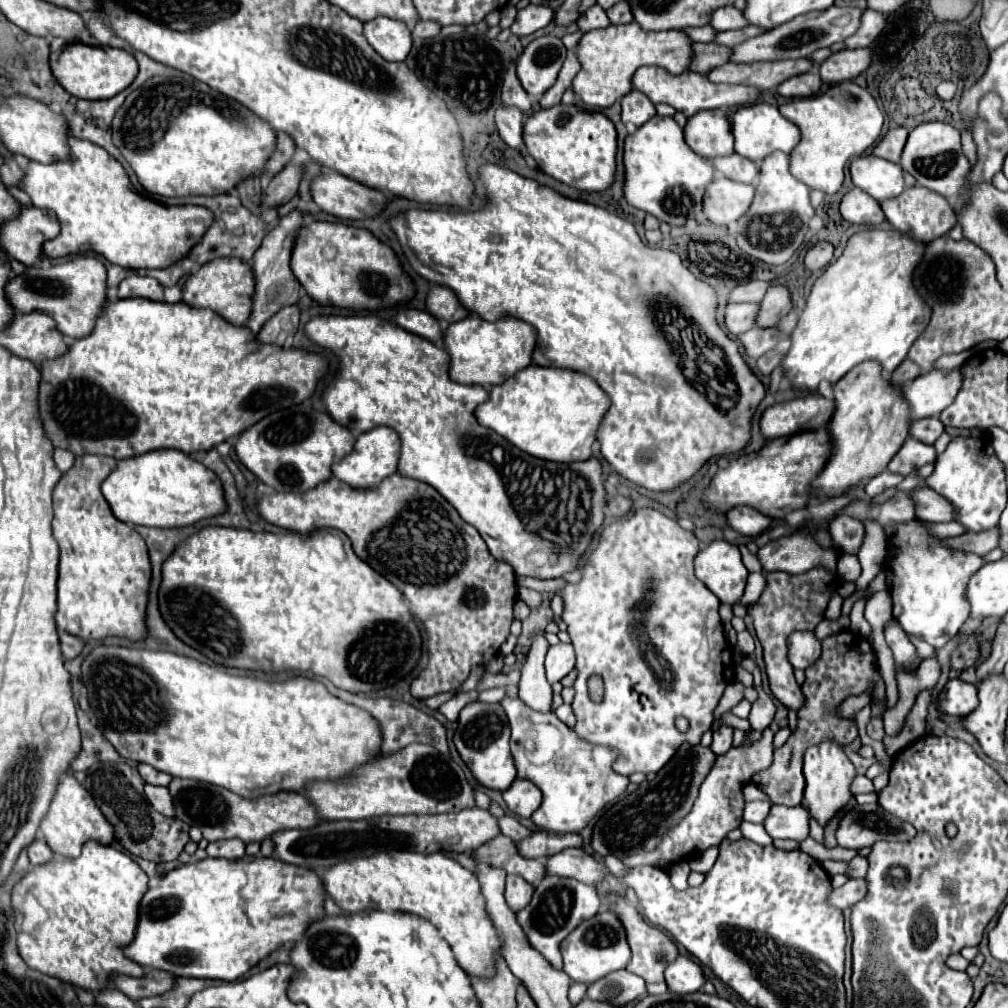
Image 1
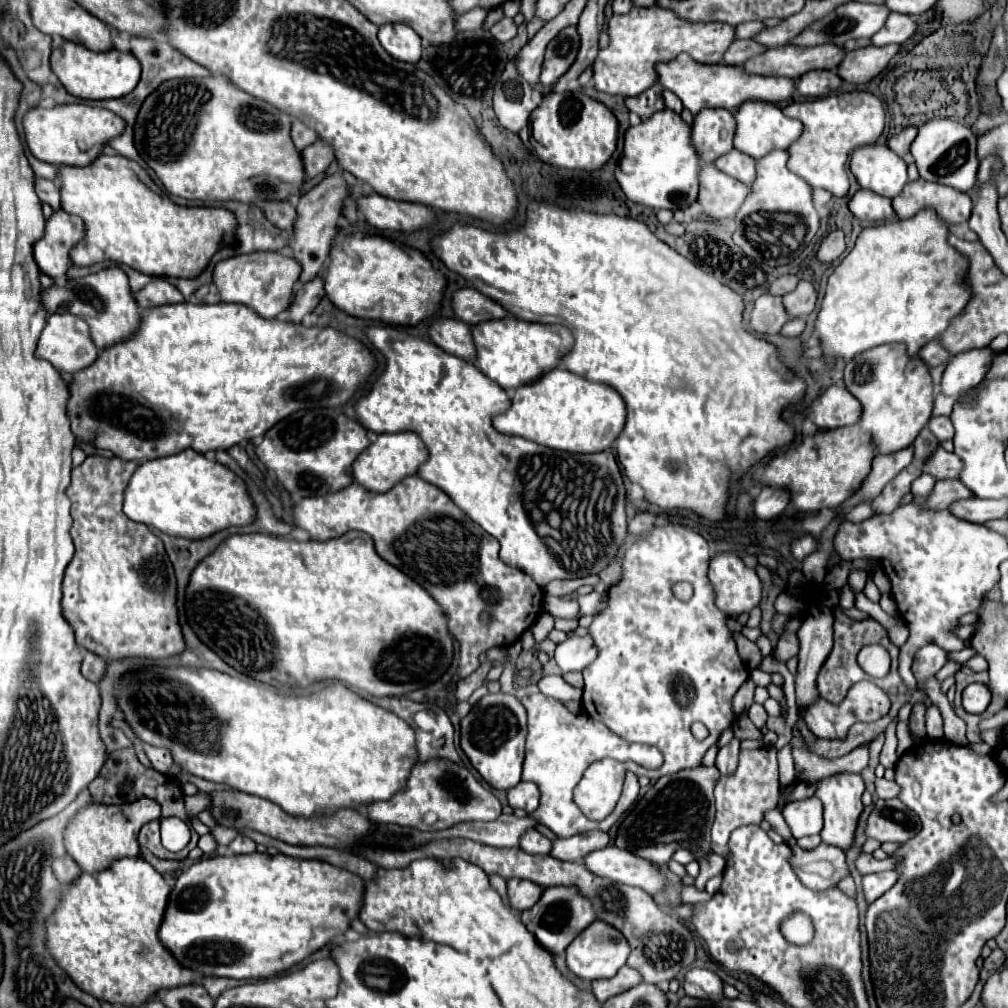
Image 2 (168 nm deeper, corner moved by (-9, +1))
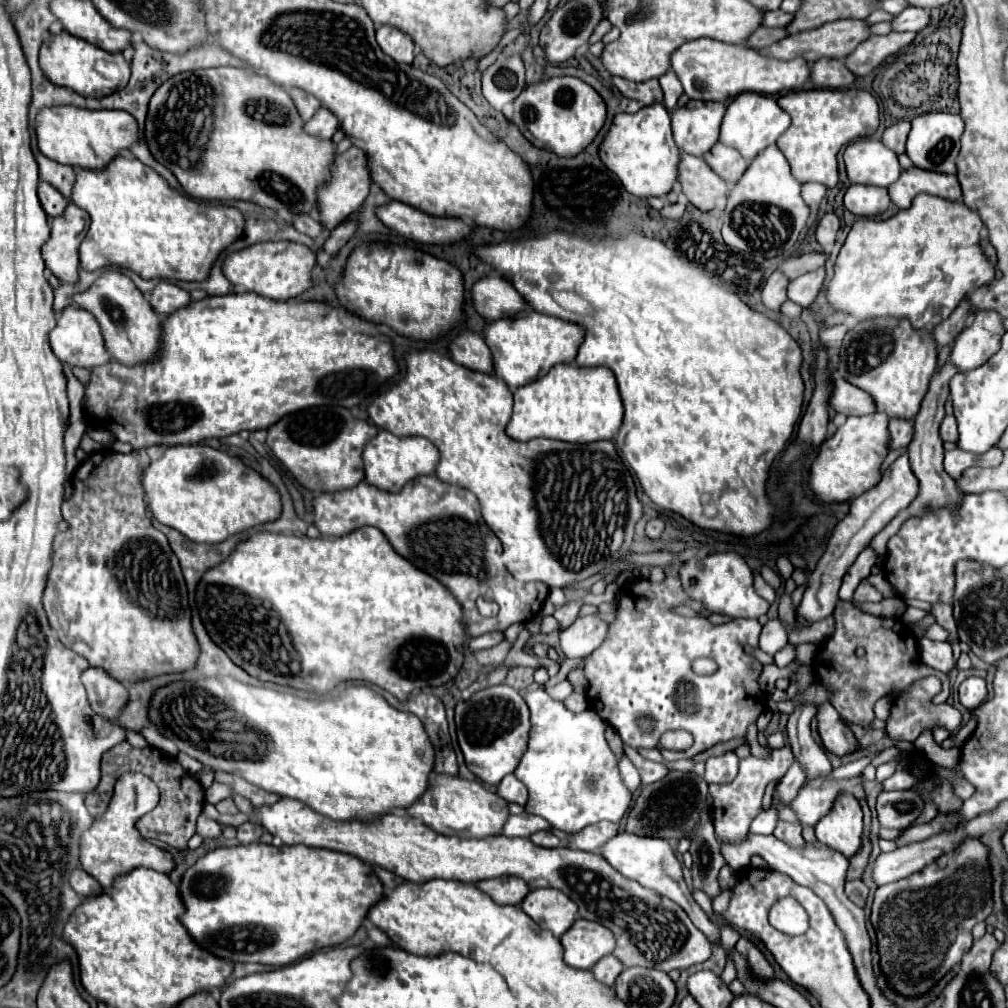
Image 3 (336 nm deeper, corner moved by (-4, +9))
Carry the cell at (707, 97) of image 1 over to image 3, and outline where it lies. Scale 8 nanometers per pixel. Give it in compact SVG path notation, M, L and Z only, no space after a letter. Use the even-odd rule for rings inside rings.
M697 38L679 46L671 54L671 70L683 84L683 92L691 100L715 100L729 102L741 92L757 94L779 94L799 90L807 84L807 62L805 60L771 60L761 58L757 50L739 44L719 44L711 38Z

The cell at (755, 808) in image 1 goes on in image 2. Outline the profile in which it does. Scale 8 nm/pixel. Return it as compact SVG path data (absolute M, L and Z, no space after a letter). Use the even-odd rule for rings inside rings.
M770 810L770 812L766 812L766 820L770 822L770 826L784 838L784 842L788 842L790 838L792 838L792 832L790 832L790 828L788 828L788 824L784 822L784 818L782 818L782 812L780 810Z

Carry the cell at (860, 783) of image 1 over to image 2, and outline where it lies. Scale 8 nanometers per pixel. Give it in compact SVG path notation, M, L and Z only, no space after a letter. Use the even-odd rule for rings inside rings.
M878 778L876 780L876 794L878 794L878 798L896 798L898 792L900 792L900 786L894 780L892 782L888 782L886 778Z

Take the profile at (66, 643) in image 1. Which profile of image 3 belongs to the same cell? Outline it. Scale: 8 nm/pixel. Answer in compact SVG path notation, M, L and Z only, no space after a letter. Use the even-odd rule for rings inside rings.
M89 666L81 674L81 682L87 688L91 708L113 722L127 702L127 686L111 678L103 668L95 666Z

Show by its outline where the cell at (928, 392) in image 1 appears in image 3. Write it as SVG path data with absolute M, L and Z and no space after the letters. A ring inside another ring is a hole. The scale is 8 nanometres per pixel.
M979 312L979 316L973 318L973 324L955 338L949 362L959 372L983 366L999 350L1005 332L1001 320L1003 318L995 316L995 312Z

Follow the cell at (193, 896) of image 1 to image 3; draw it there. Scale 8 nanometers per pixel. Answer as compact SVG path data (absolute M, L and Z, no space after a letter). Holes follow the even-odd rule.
M239 844L239 846L231 846L231 848L211 850L205 856L201 856L193 866L189 866L181 876L179 894L181 894L181 900L185 906L185 912L179 916L179 920L185 926L185 930L189 932L189 936L195 940L195 944L205 948L213 956L229 960L229 962L257 962L257 964L265 964L265 966L287 966L313 950L319 950L325 946L337 946L337 944L345 942L347 938L351 938L355 934L355 930L361 926L363 918L367 916L367 908L371 908L371 904L375 904L375 900L379 900L379 896L383 896L383 886L381 886L379 878L373 874L373 868L369 864L357 860L351 854L339 854L335 850L311 848L311 846L281 846L281 848L277 848L273 844L249 844L249 846Z

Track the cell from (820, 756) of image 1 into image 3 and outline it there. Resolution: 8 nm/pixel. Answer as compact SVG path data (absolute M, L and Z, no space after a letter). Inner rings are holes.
M841 792L827 816L815 826L817 840L843 852L847 858L859 852L863 836L863 812L851 792Z

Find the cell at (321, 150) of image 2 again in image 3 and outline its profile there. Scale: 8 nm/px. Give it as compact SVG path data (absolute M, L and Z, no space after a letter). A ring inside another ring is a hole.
M319 108L315 116L309 122L305 122L305 132L323 140L331 140L337 128L339 122L335 120L335 116L331 116L331 112L327 112L327 108Z

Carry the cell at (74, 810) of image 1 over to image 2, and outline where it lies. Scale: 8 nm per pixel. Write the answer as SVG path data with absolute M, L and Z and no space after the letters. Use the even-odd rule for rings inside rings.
M88 804L72 818L66 828L66 850L84 872L94 874L110 866L118 858L138 858L140 846L136 838L138 826L124 814L122 806Z

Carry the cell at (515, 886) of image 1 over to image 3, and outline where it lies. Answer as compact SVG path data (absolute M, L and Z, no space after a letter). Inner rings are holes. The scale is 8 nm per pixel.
M501 876L477 882L477 886L499 904L521 904L529 886L519 876Z

